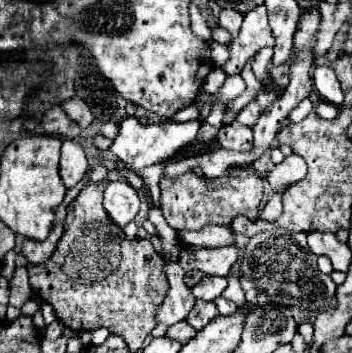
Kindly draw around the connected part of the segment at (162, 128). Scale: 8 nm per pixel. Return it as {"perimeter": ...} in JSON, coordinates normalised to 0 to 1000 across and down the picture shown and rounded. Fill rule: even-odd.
{"perimeter":[[[361,331],[344,348],[344,371],[332,382],[332,394],[321,399],[321,411],[310,416],[315,433],[327,433],[327,445],[338,445],[344,456],[355,456],[355,467],[366,467],[372,479],[395,484],[429,467],[446,467],[480,445],[491,445],[509,422],[543,411],[560,399],[560,371],[571,360],[571,343],[526,343],[526,348],[497,348],[497,343],[469,343],[469,348],[435,348],[435,354],[401,354],[384,331]]]}

